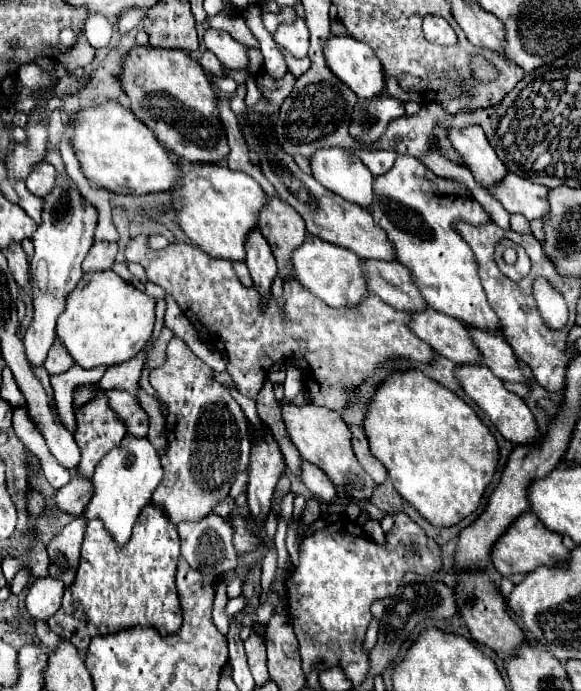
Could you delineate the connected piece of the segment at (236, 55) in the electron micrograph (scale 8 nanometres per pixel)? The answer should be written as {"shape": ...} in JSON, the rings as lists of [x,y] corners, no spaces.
{"shape":[[[208,29],[204,33],[204,45],[230,69],[242,69],[248,65],[248,55],[244,51],[246,47],[232,39],[232,35],[226,31]]]}

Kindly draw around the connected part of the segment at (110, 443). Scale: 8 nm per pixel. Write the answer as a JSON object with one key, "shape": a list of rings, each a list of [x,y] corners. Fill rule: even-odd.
{"shape":[[[98,391],[92,401],[88,401],[84,407],[80,407],[80,411],[74,413],[74,417],[76,417],[74,441],[76,441],[76,445],[80,447],[80,453],[82,453],[82,459],[80,459],[80,463],[78,463],[78,467],[76,467],[74,473],[90,479],[96,463],[98,463],[112,447],[118,447],[118,445],[120,445],[120,441],[122,441],[124,435],[126,435],[126,429],[124,429],[124,423],[122,423],[120,419],[116,419],[114,411],[108,407],[108,399],[106,399],[106,393],[104,393],[104,391]]]}

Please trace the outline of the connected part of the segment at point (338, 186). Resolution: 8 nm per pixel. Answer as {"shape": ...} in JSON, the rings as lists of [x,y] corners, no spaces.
{"shape":[[[318,149],[310,157],[310,171],[320,185],[350,203],[360,207],[372,203],[372,173],[348,149]]]}

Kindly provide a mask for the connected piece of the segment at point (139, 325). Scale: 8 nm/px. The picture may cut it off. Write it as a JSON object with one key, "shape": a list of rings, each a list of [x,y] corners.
{"shape":[[[112,269],[92,275],[86,273],[80,285],[66,297],[66,307],[56,323],[56,335],[72,355],[74,363],[84,369],[120,365],[132,359],[150,341],[154,305],[154,297],[130,287]]]}

